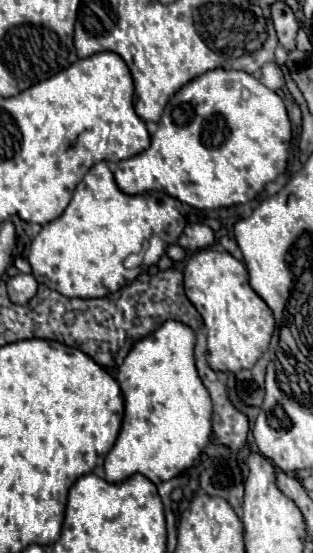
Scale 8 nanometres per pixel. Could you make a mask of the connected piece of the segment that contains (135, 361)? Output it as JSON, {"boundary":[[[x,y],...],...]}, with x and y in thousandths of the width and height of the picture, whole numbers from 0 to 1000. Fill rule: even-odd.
{"boundary":[[[534,579],[482,608],[444,615],[406,640],[399,655],[374,673],[374,691],[399,720],[399,756],[367,807],[335,825],[335,868],[387,872],[406,868],[419,857],[450,854],[457,861],[489,868],[489,875],[534,872],[585,857],[649,817],[649,810],[674,799],[681,738],[674,738],[668,709],[649,698],[623,665],[617,626],[623,626],[617,597],[565,579]]]}

